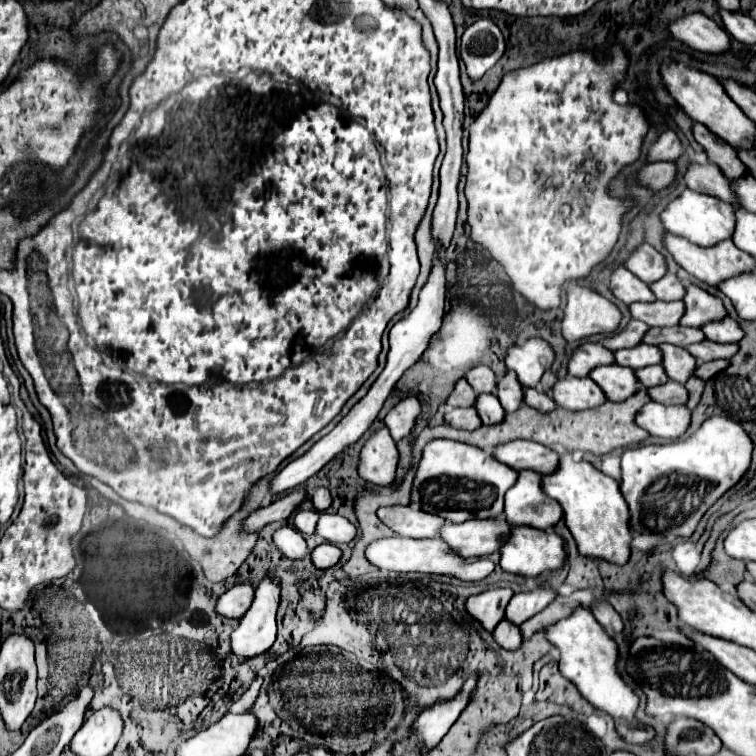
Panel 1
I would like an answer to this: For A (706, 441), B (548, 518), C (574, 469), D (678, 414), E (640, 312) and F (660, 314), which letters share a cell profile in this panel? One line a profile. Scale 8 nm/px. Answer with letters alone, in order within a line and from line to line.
A
B
C
D
E F

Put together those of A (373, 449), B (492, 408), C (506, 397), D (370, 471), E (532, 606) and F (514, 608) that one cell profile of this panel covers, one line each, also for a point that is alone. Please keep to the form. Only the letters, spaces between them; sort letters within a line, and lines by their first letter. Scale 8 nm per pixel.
A D
B
C
E F

